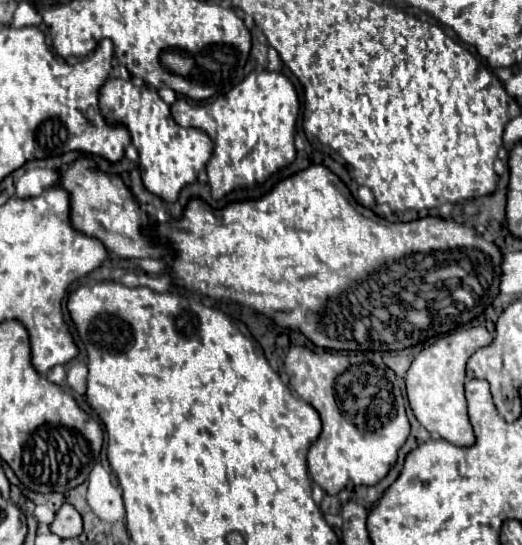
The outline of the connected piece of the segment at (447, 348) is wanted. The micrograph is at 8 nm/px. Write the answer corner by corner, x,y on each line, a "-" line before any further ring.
486,327
462,329
440,337
434,345
422,349
412,361
406,373
406,393
416,419
436,437
446,439
452,445
474,445
474,431
468,419
468,403
464,397
466,363
470,355
492,343
492,335

